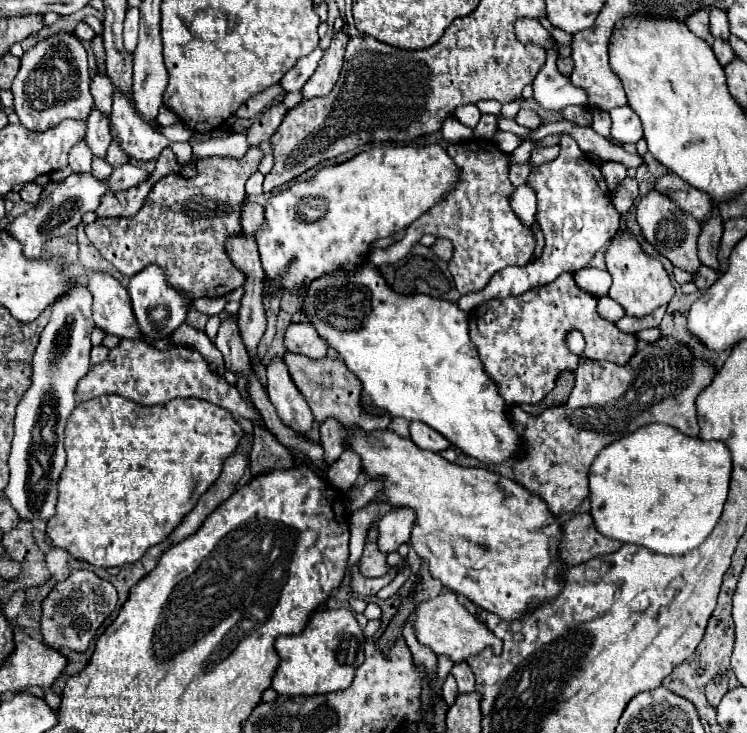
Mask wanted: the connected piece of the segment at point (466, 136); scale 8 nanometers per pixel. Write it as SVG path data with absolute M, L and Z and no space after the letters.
M450 116L448 120L444 120L442 124L442 136L448 140L448 142L466 142L466 140L472 140L474 138L474 130L460 124L454 116Z

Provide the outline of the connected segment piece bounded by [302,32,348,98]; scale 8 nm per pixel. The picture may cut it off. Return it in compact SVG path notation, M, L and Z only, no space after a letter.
M338 32L330 44L330 48L324 52L316 72L310 76L310 80L304 84L302 92L304 98L314 98L314 96L324 96L332 90L340 76L340 68L344 62L344 50L346 50L348 34Z

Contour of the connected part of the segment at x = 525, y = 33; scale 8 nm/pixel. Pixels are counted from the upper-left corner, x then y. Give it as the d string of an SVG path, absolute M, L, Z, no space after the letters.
M522 18L522 20L516 20L514 22L514 32L516 32L516 38L524 44L538 44L542 48L548 48L552 46L552 38L548 36L548 30L534 18Z

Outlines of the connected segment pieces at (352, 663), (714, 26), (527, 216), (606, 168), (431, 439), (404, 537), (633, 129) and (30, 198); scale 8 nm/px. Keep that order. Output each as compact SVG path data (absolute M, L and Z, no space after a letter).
M346 608L316 610L300 634L278 636L274 648L280 664L272 676L272 688L288 698L344 690L352 684L354 670L364 662L364 634Z
M710 8L710 34L714 38L722 38L728 40L730 32L728 32L728 18L724 10L718 8Z
M521 185L512 194L510 205L520 221L525 226L531 226L535 222L536 192L528 185Z
M602 162L600 170L602 170L602 176L604 176L604 180L612 192L626 178L626 166L620 162Z
M410 422L410 438L416 442L418 448L432 450L432 452L442 452L450 446L450 442L442 434L438 434L424 422Z
M408 508L390 510L384 518L378 522L378 550L384 554L396 552L402 544L408 542L408 536L412 532L412 512Z
M620 106L612 110L610 116L612 116L612 138L618 144L626 144L626 142L636 144L644 136L640 118L632 112L632 108Z
M30 182L30 184L26 184L26 186L22 188L20 196L22 196L24 202L28 202L28 204L36 204L36 200L40 198L40 192L42 192L42 186Z

